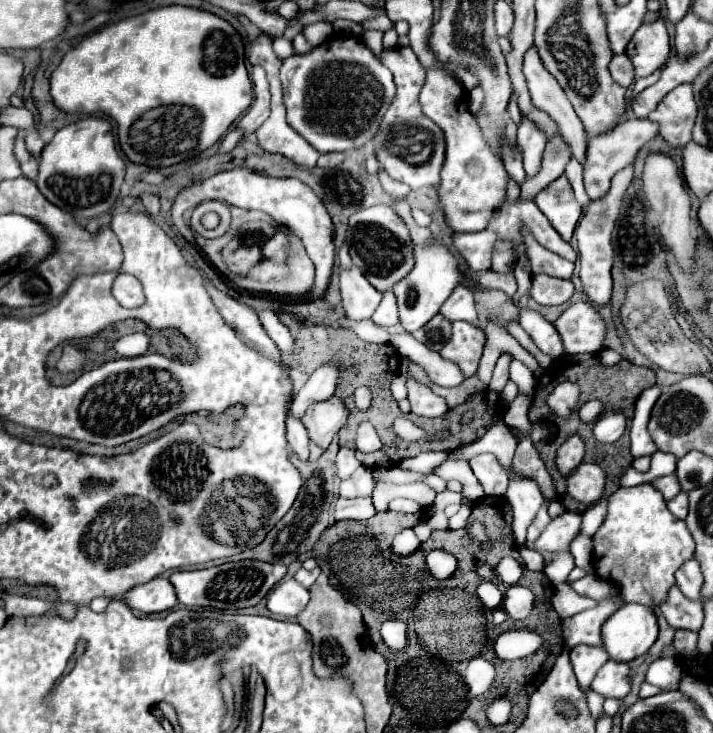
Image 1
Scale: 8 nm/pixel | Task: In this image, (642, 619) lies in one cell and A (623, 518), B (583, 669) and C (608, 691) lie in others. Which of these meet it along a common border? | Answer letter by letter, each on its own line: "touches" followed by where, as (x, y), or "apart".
A: touches (638, 603)
B: touches (605, 651)
C: touches (618, 661)

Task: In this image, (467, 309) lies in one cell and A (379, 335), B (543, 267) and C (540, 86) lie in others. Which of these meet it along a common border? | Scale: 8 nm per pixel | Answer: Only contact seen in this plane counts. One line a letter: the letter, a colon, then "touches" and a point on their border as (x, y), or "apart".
A: apart
B: apart
C: apart

